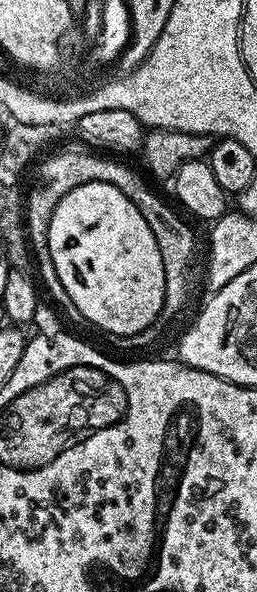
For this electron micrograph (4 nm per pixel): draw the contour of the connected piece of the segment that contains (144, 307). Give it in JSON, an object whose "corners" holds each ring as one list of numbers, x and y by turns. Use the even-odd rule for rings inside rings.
{"corners":[[99,181,75,187,55,206,47,242,55,273,86,325,94,324,116,338,139,334,145,327,158,323,157,315,160,317,165,307,163,258,159,254,155,234,151,234,151,226,147,226,147,218,139,214,135,202,131,202,123,190]]}

